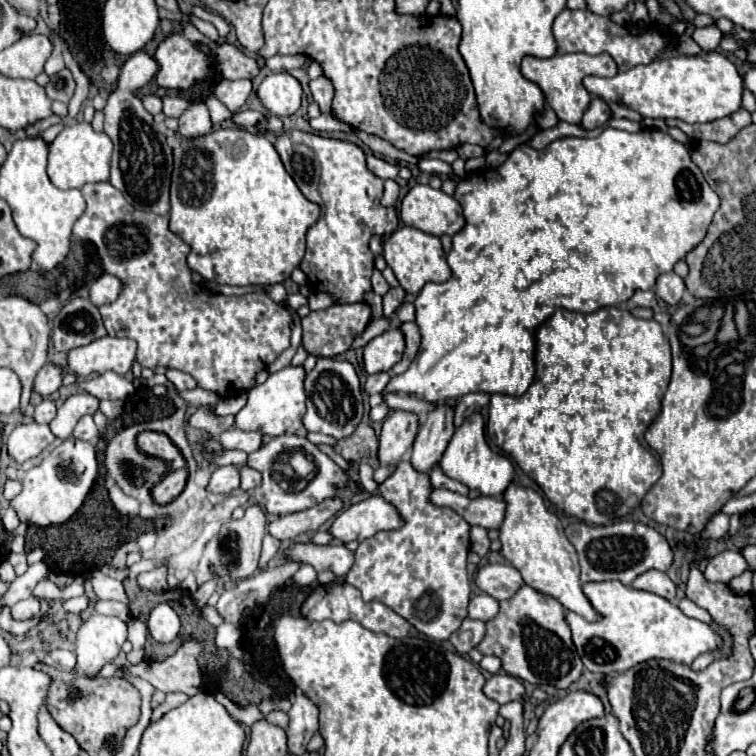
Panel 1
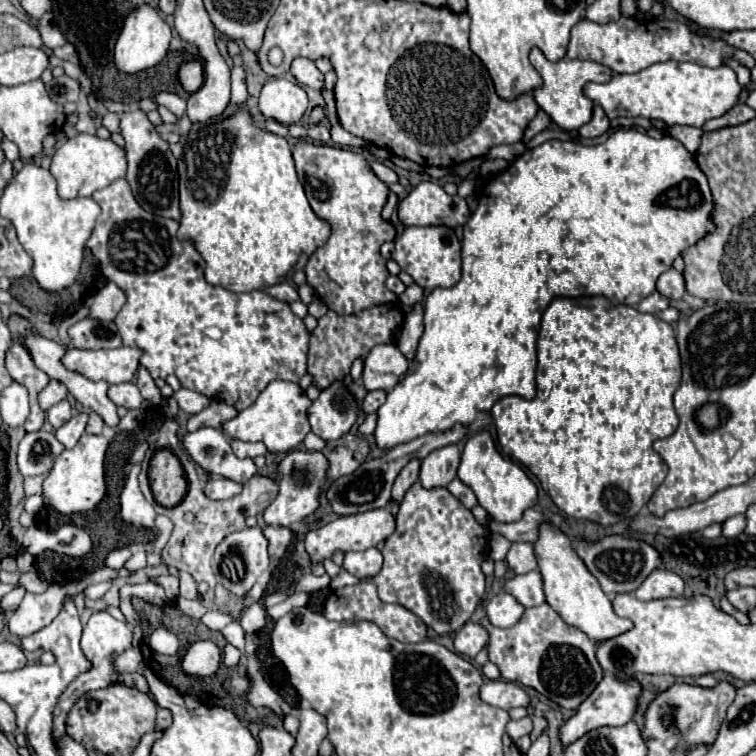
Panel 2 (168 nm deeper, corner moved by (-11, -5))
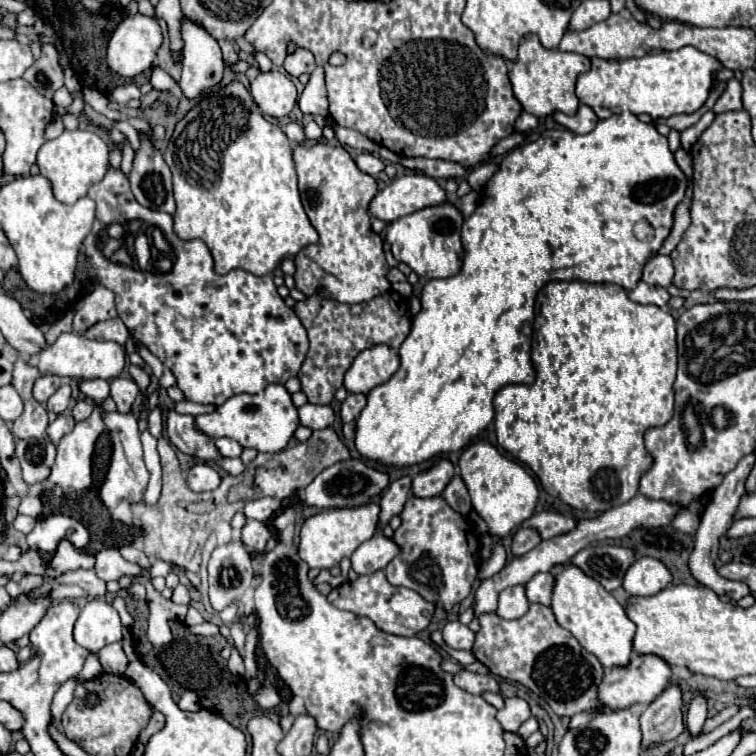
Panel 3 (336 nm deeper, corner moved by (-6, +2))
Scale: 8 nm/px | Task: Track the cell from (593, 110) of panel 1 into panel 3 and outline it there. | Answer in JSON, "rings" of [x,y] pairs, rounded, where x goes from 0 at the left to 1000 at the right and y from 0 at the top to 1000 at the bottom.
{"rings":[[[767,139],[759,152],[746,152],[741,147],[733,147],[730,157],[741,163],[743,168],[751,168],[759,176],[780,176],[791,163],[788,149],[778,139]]]}

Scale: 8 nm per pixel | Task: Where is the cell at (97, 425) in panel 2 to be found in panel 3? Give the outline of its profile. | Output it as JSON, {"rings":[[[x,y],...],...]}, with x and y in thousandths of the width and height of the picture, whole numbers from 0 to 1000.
{"rings":[[[103,530],[103,533],[98,536],[98,541],[95,541],[95,552],[98,552],[101,557],[111,557],[111,554],[116,554],[119,546],[122,546],[122,536],[114,533],[114,530]]]}

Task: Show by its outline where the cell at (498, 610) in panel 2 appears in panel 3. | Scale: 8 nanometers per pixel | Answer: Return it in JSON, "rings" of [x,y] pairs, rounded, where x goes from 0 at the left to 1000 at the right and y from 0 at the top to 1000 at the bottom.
{"rings":[[[680,774],[680,776],[672,776],[661,784],[656,811],[664,819],[685,819],[698,808],[698,803],[701,803],[701,795],[696,792],[693,774]]]}

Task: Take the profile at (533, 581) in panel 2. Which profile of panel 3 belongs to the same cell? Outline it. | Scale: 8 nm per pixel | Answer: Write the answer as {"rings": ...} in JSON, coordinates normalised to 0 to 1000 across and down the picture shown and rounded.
{"rings":[[[712,758],[704,763],[704,769],[696,771],[696,790],[701,798],[728,800],[730,776],[733,776],[733,761],[730,758]]]}

